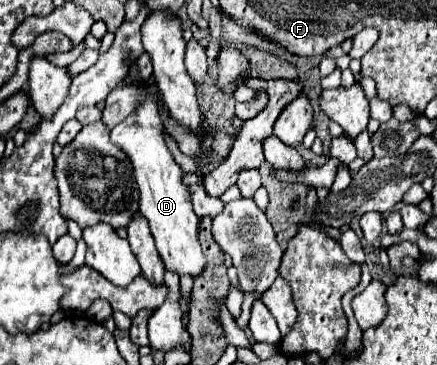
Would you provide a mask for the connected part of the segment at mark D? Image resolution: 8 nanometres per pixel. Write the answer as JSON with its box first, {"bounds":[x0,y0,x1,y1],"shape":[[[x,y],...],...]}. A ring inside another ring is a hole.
{"bounds":[111,93,207,279],"shape":[[[157,93],[147,95],[145,101],[133,111],[129,117],[125,117],[113,131],[111,141],[119,145],[131,159],[135,167],[135,179],[141,191],[141,215],[147,217],[151,235],[155,239],[155,247],[159,251],[159,257],[165,265],[165,269],[177,273],[177,275],[189,275],[197,279],[203,273],[203,267],[207,265],[207,257],[201,251],[201,245],[197,241],[197,225],[199,217],[193,213],[191,207],[191,195],[187,191],[187,185],[181,183],[181,177],[185,175],[181,167],[173,161],[171,151],[165,145],[163,139],[163,125],[161,115],[157,109]]]}

